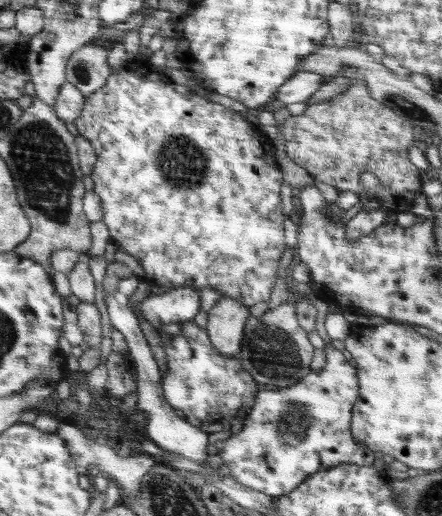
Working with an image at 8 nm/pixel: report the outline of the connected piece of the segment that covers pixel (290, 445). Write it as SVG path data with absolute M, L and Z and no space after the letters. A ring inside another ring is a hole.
M331 344L324 347L326 364L322 370L311 373L293 385L275 390L261 390L255 397L255 406L246 415L243 429L225 441L214 445L217 454L229 468L229 475L245 487L251 487L273 498L292 493L309 475L329 470L340 464L369 467L375 454L353 440L351 434L352 409L359 397L356 369L349 364L343 352Z

